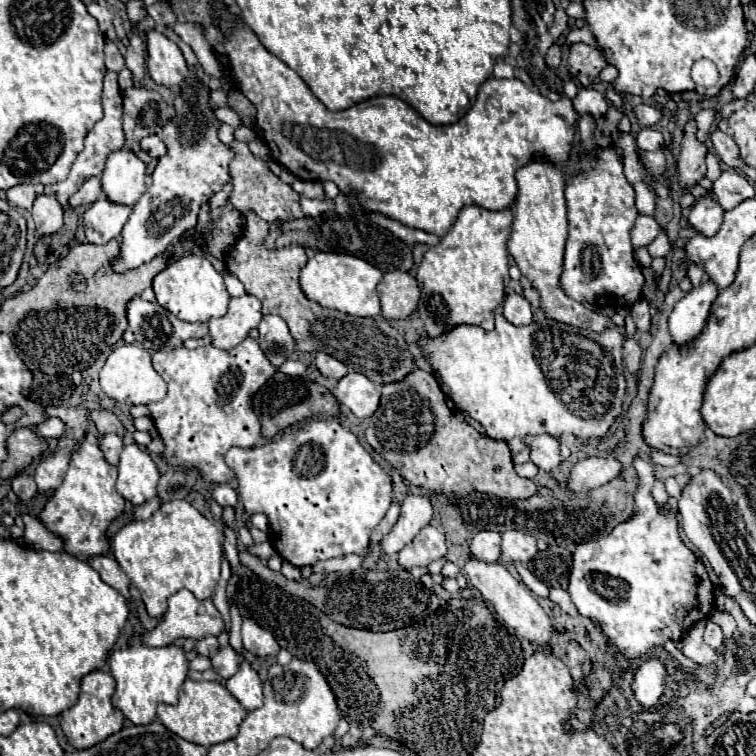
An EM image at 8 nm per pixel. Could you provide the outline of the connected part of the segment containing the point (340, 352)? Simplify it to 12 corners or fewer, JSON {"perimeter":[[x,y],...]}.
{"perimeter":[[254,212],[224,272],[288,324],[300,352],[326,352],[382,384],[416,368],[384,318],[302,294],[302,246],[266,250]]}

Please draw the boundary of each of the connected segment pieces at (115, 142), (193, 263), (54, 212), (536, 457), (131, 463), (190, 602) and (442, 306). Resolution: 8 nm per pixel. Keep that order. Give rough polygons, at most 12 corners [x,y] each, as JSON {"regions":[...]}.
{"regions":[[[106,72],[104,118],[86,134],[84,150],[64,182],[48,188],[64,208],[110,152],[124,146],[122,90]],[[194,254],[154,278],[154,294],[184,322],[226,314],[222,274]],[[48,194],[34,202],[36,238],[62,228],[64,208]],[[542,434],[530,440],[530,462],[552,472],[560,462],[558,440]],[[124,446],[116,490],[132,506],[156,496],[160,472],[144,448]],[[180,590],[162,622],[138,638],[168,646],[218,636],[224,620],[212,600]],[[460,210],[416,272],[422,334],[494,330],[512,210]]]}

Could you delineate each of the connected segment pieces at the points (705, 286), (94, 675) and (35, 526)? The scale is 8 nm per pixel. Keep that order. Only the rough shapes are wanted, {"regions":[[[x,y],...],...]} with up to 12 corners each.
{"regions":[[[706,276],[670,314],[682,346],[706,324],[716,284]],[[102,670],[82,678],[78,702],[60,714],[78,750],[122,730],[110,702],[114,678]],[[24,516],[22,540],[48,552],[64,552],[60,536],[42,522]]]}

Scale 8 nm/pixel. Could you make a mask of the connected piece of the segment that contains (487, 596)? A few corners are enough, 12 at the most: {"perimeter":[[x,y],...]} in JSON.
{"perimeter":[[474,556],[464,576],[496,616],[534,646],[552,622],[524,582]]}

